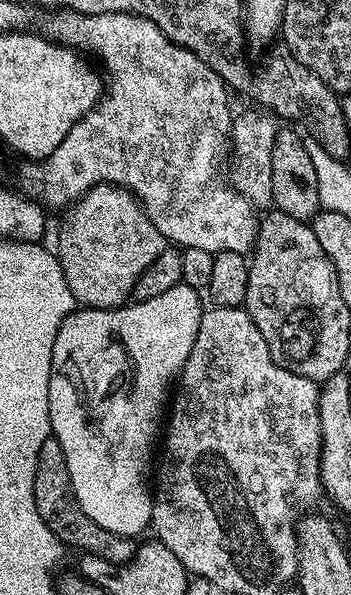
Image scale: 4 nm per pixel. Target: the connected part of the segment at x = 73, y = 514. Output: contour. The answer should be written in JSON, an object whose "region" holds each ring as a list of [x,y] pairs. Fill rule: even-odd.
{"region":[[[51,437],[42,441],[42,449],[38,449],[38,461],[34,473],[34,505],[38,509],[38,517],[46,521],[50,533],[57,535],[60,542],[69,548],[77,547],[77,552],[98,557],[109,565],[123,565],[134,557],[138,546],[135,538],[110,533],[102,529],[102,525],[94,525],[94,521],[90,521],[90,517],[82,513],[76,495],[72,491],[62,445],[58,445],[58,441]]]}

